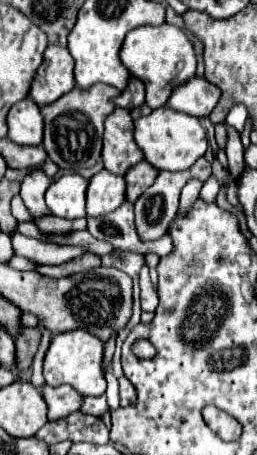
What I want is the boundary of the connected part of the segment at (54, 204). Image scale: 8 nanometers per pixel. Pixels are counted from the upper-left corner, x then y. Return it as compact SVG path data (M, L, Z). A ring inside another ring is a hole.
M64 174L46 190L46 204L54 216L82 218L86 216L88 180L80 174Z

